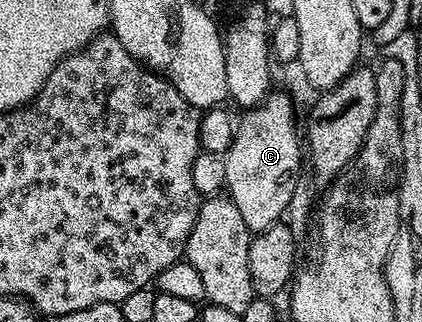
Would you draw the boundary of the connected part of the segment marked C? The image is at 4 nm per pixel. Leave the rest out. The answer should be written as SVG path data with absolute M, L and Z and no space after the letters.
M272 92L263 103L249 109L245 118L238 122L232 145L223 155L224 182L228 185L227 197L237 206L248 229L259 232L281 221L296 194L296 181L300 178L300 158L302 162L302 134L296 131L296 110L288 94Z

